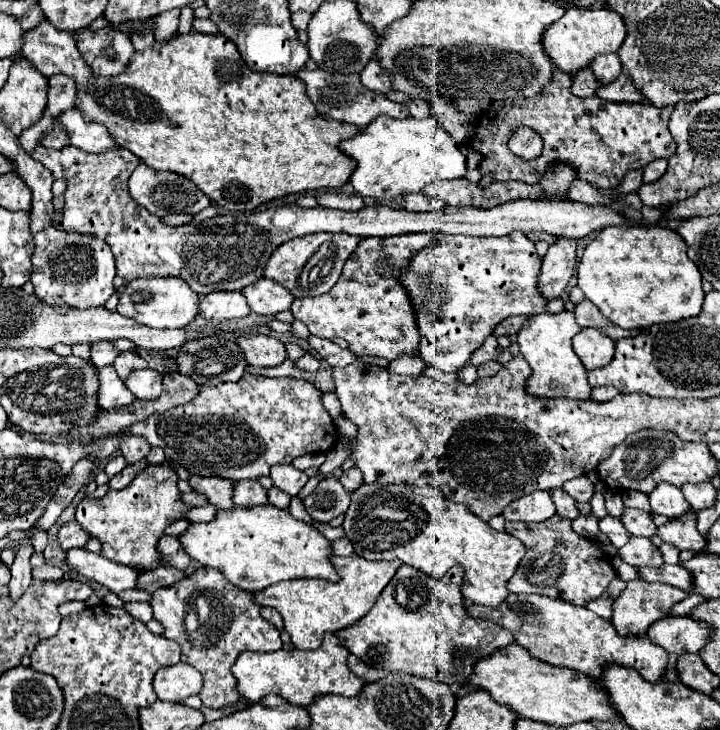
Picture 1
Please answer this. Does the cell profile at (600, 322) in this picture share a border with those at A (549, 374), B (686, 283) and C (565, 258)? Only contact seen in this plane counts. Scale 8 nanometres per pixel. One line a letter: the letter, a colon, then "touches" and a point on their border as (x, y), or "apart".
A: touches (575, 321)
B: touches (606, 317)
C: apart

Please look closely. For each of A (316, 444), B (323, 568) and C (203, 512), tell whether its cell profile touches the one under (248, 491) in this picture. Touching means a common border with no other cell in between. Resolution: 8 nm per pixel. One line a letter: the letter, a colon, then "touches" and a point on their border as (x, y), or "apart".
A: touches (245, 478)
B: touches (251, 506)
C: apart

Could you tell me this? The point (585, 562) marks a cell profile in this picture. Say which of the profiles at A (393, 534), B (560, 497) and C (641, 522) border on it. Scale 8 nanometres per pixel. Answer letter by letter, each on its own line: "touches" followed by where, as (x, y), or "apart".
A: touches (519, 560)
B: touches (563, 516)
C: apart

